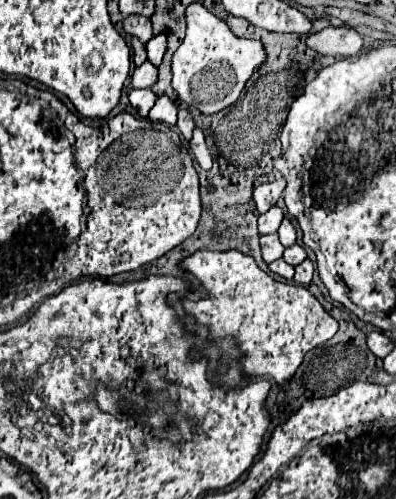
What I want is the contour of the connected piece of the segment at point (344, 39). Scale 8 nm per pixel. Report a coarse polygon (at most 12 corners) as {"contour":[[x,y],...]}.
{"contour":[[349,26],[309,34],[307,46],[323,56],[355,56],[363,38]]}

